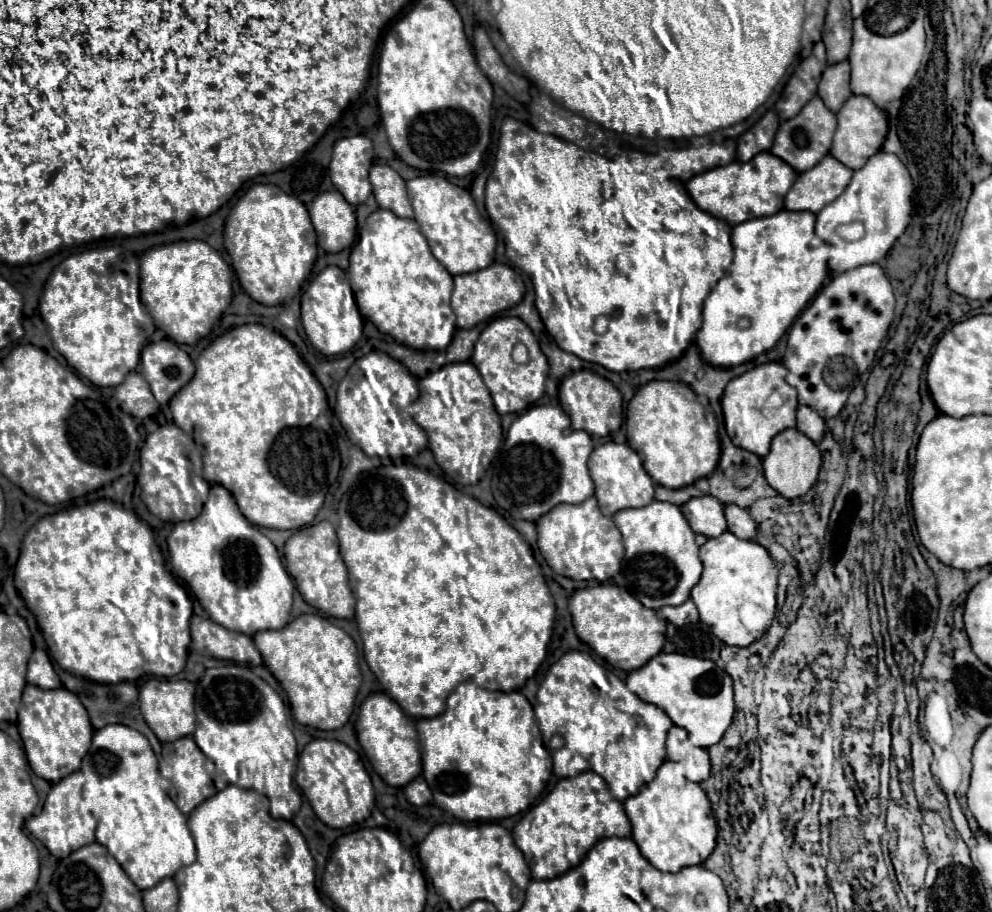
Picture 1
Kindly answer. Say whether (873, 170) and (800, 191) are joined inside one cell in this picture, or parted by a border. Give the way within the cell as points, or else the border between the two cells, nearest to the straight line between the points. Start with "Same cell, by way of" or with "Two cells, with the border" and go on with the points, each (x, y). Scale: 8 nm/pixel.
Two cells, with the border (819, 213), (827, 204), (836, 200), (845, 191), (845, 188), (852, 180), (853, 171)

